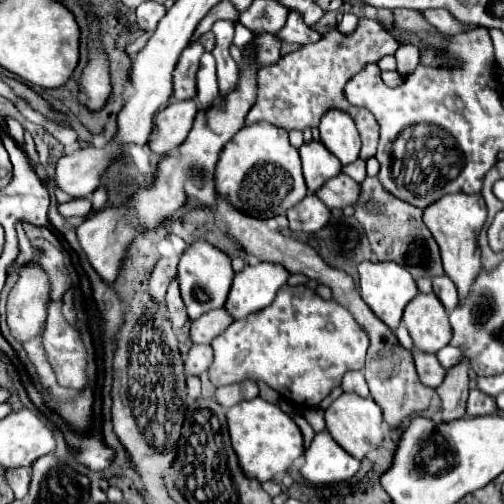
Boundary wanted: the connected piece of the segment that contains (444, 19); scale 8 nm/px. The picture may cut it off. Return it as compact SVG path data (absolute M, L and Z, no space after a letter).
M440 8L424 10L422 14L432 26L436 26L444 34L462 34L462 32L472 32L472 30L480 28L480 26L472 26L470 22L468 24L466 22L456 22L456 18L452 18L452 14L448 14L448 10L440 10Z

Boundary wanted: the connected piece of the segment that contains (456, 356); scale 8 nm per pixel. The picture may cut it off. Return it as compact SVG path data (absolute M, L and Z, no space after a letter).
M444 346L444 348L436 354L436 358L440 360L440 364L442 364L444 368L452 368L452 366L458 364L458 360L460 360L460 350L454 348L454 346Z

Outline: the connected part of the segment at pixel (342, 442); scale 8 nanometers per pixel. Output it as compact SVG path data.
M342 394L338 400L332 402L332 406L324 412L326 428L336 440L338 446L342 446L348 454L362 460L366 452L376 450L382 442L382 410L376 406L372 398L362 398L358 394Z

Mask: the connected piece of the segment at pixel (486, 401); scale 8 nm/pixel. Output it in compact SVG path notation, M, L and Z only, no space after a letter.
M470 390L470 398L468 398L468 410L466 416L486 416L486 414L494 414L498 410L496 400L488 398L488 394L480 394L480 390Z

